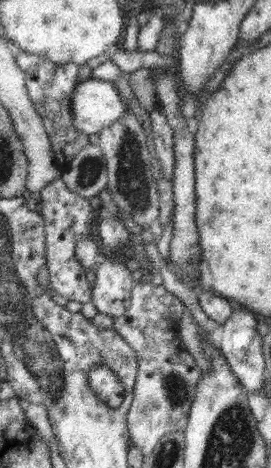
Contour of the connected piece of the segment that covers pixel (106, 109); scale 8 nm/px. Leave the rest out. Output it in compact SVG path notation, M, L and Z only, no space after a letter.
M94 79L81 81L71 93L74 127L82 133L95 134L110 127L130 110L113 82Z

